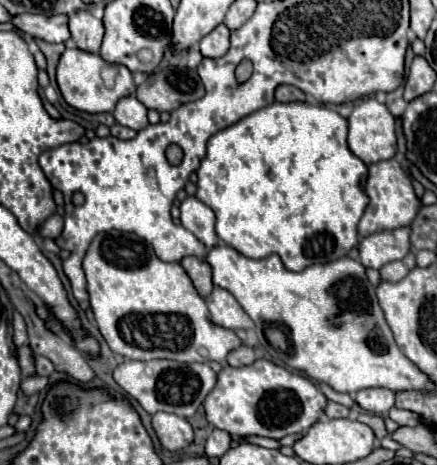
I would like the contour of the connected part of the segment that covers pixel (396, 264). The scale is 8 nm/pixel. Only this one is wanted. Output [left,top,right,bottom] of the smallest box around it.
[380,251,416,283]

